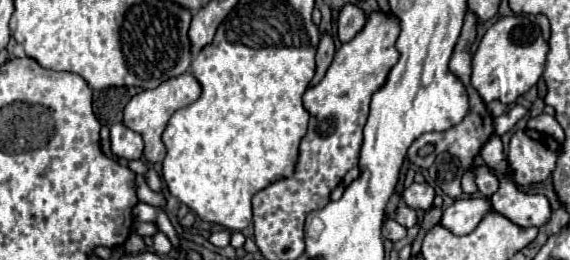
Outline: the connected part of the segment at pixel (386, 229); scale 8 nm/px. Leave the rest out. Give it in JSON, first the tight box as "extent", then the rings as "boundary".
{"extent":[382,218,406,242],"boundary":[[[388,218],[388,220],[384,222],[384,226],[382,226],[382,236],[388,238],[390,242],[398,242],[398,240],[402,240],[402,238],[406,236],[406,228],[400,226],[396,220]]]}

